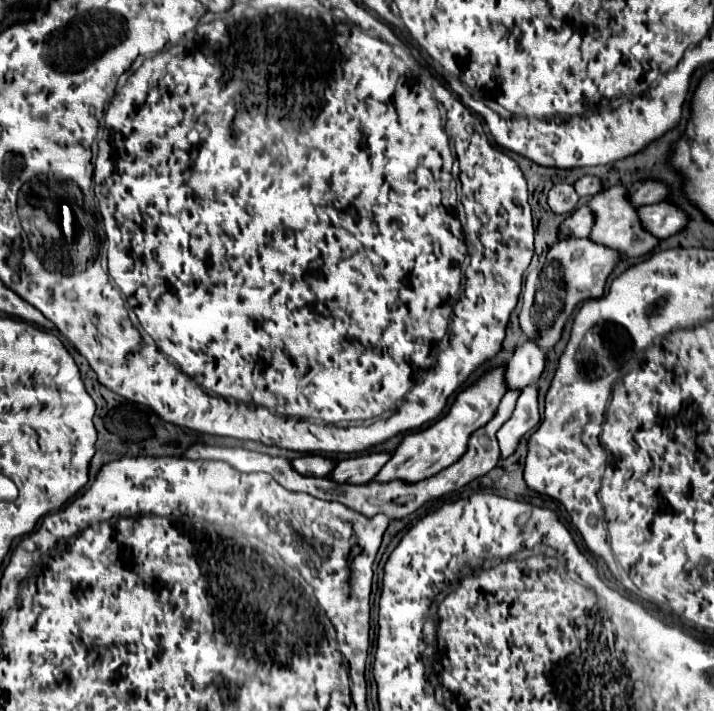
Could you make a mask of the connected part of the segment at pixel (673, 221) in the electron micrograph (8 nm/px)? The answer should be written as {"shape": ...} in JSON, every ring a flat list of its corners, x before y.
{"shape":[[667,202,643,206,637,210,637,216,639,216,641,226,659,240,665,240,677,234,687,224,687,216,679,208]]}

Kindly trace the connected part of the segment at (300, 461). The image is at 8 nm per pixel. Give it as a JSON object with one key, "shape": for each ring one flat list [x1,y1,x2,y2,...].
{"shape":[[309,454,309,456,299,456,295,460,291,460,291,466,293,470,297,470,299,474,309,474,309,476,327,476,335,462,333,460,327,460,323,456,317,456,317,454]]}

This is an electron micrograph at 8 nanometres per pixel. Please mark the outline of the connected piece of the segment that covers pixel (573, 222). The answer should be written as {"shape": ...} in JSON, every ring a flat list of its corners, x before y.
{"shape":[[581,204,561,222,559,238,587,238,587,234,591,232,591,222,591,210,587,210,587,204]]}

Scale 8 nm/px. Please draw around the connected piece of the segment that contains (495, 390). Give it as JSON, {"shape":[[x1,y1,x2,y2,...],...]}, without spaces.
{"shape":[[495,368,495,370,487,372,479,382,475,382,473,386,469,386,457,394,453,406,441,420,437,420,437,424,427,426,425,430,407,434,401,440,401,444,397,446,397,450,391,454,391,460,379,470,379,474,371,482,385,484,391,480,403,480,403,482,413,484,413,482,427,480,427,478,435,476,437,472,445,470,447,466,451,466,453,462,457,462,467,450,469,436,477,428,485,426,485,422,491,420,491,416,495,414,499,400,505,394,503,374,505,374,505,368]]}

